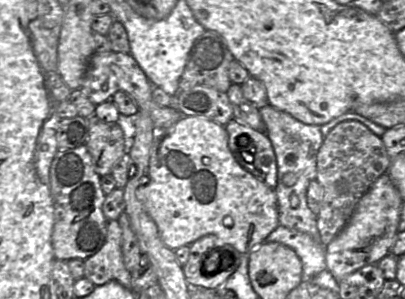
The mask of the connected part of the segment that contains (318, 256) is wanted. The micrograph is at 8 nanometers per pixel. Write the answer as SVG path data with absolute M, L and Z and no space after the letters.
M279 224L266 241L281 243L295 251L302 263L303 281L311 281L315 275L327 269L325 247L306 233Z

